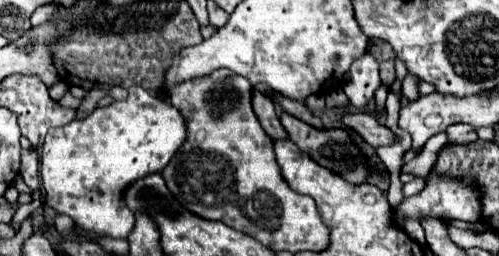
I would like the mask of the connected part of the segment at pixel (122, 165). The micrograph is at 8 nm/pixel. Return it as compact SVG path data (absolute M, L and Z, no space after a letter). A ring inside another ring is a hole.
M140 86L128 90L128 98L104 108L96 108L82 120L72 120L66 126L50 128L44 142L44 164L40 162L40 176L44 174L46 204L74 220L82 230L96 232L110 238L128 238L134 228L134 214L126 208L122 194L132 180L140 180L148 172L162 172L186 136L182 114L168 102L146 92Z

